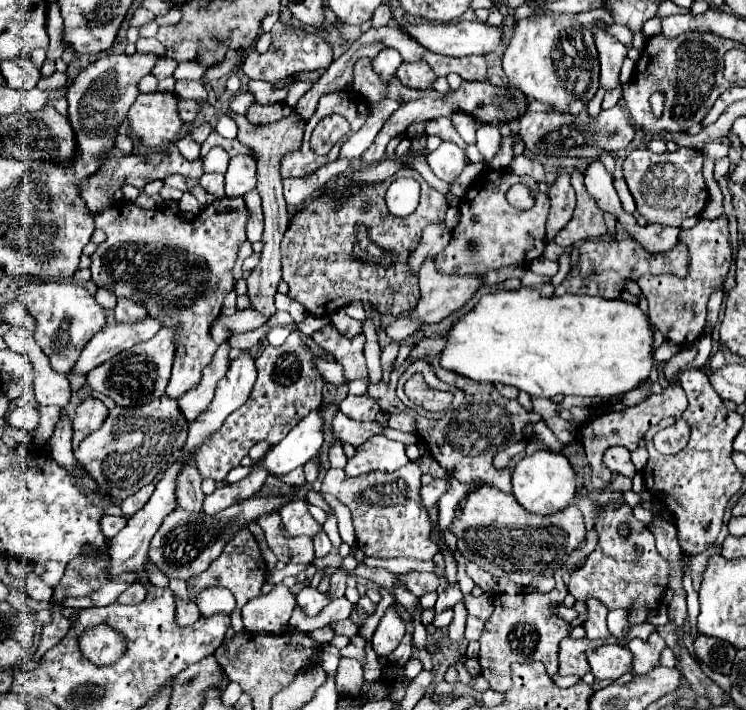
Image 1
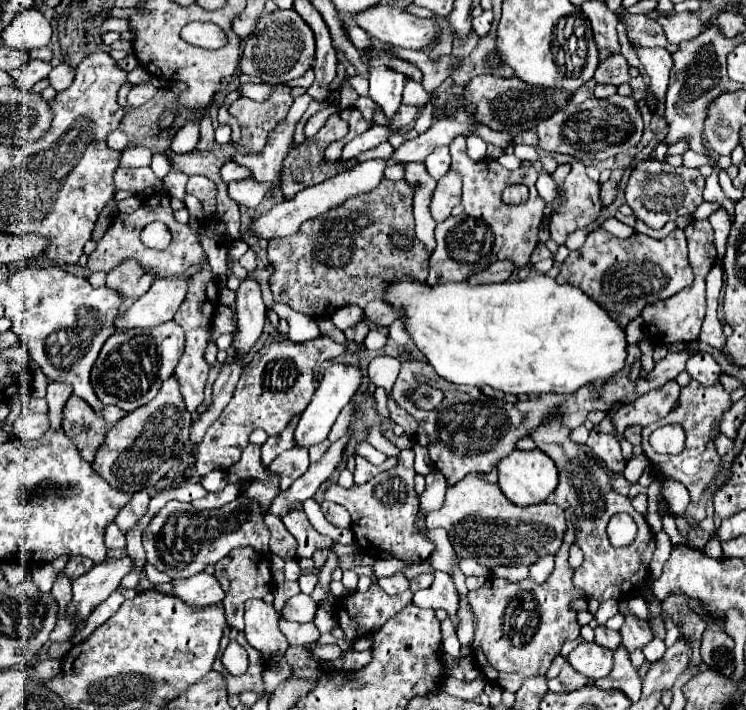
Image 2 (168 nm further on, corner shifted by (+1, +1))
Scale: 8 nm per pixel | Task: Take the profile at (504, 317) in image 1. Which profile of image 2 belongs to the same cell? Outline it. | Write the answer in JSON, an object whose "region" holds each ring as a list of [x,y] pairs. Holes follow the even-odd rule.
{"region":[[[533,275],[523,281],[513,279],[495,285],[439,283],[435,287],[403,277],[387,289],[387,301],[393,307],[403,309],[401,317],[407,321],[407,331],[437,375],[457,385],[489,385],[513,395],[575,393],[593,381],[607,381],[625,369],[625,329],[581,289],[573,285],[557,285],[547,275]]]}

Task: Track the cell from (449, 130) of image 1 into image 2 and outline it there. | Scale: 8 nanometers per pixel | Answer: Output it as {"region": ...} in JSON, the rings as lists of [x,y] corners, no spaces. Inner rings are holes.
{"region":[[[455,137],[449,145],[451,149],[451,169],[457,171],[463,179],[463,213],[457,217],[449,217],[445,223],[437,225],[435,239],[437,247],[429,261],[429,285],[447,283],[447,281],[463,281],[467,275],[483,271],[495,261],[513,261],[515,267],[525,267],[529,263],[531,253],[539,245],[539,227],[545,217],[545,201],[539,197],[536,182],[539,177],[534,167],[509,171],[497,161],[481,161],[475,163],[467,155],[465,137]],[[507,183],[525,183],[529,187],[529,199],[523,205],[503,205],[501,193]]]}

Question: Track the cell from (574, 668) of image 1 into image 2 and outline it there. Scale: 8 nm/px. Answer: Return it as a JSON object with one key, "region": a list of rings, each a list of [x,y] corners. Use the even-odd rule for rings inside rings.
{"region":[[[565,663],[565,665],[563,665],[563,669],[561,669],[561,673],[559,673],[559,679],[565,683],[567,691],[581,689],[581,687],[585,687],[585,685],[587,685],[587,681],[589,681],[585,675],[577,673],[569,663]]]}

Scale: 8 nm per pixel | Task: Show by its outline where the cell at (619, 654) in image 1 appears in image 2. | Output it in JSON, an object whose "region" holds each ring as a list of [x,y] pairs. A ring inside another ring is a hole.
{"region":[[[581,643],[567,655],[567,661],[589,679],[609,677],[613,669],[613,651],[597,645],[597,643]]]}

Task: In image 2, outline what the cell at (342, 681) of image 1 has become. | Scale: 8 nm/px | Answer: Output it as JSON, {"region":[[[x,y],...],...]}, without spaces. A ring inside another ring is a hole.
{"region":[[[309,645],[311,653],[315,655],[315,659],[331,659],[331,661],[337,661],[341,659],[345,653],[341,653],[341,647],[339,645]]]}

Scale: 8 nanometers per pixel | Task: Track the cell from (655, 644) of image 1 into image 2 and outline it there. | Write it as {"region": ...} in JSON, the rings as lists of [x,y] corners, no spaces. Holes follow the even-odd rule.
{"region":[[[625,613],[625,625],[621,627],[621,637],[623,637],[623,645],[629,651],[635,651],[635,649],[643,649],[649,641],[653,641],[653,631],[647,621],[637,619],[631,613]]]}

